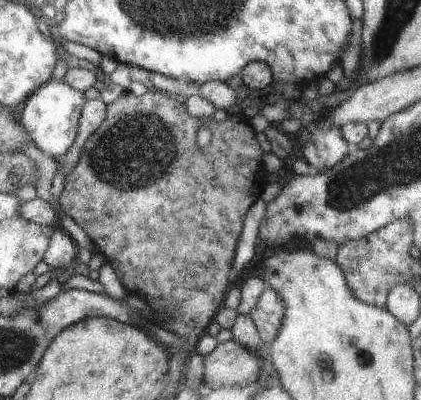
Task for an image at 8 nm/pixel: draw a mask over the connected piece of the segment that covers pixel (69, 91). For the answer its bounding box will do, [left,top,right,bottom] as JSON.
[19,78,83,160]

